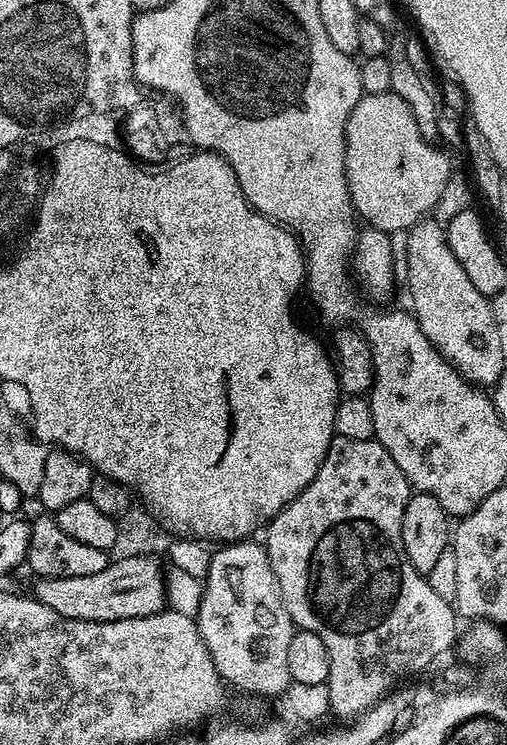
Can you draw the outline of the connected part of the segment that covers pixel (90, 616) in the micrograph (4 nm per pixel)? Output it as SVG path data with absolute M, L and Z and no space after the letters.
M135 555L134 558L113 559L104 570L85 577L37 577L33 599L50 607L56 614L75 621L121 621L124 618L148 617L167 605L167 592L161 560L157 555Z

